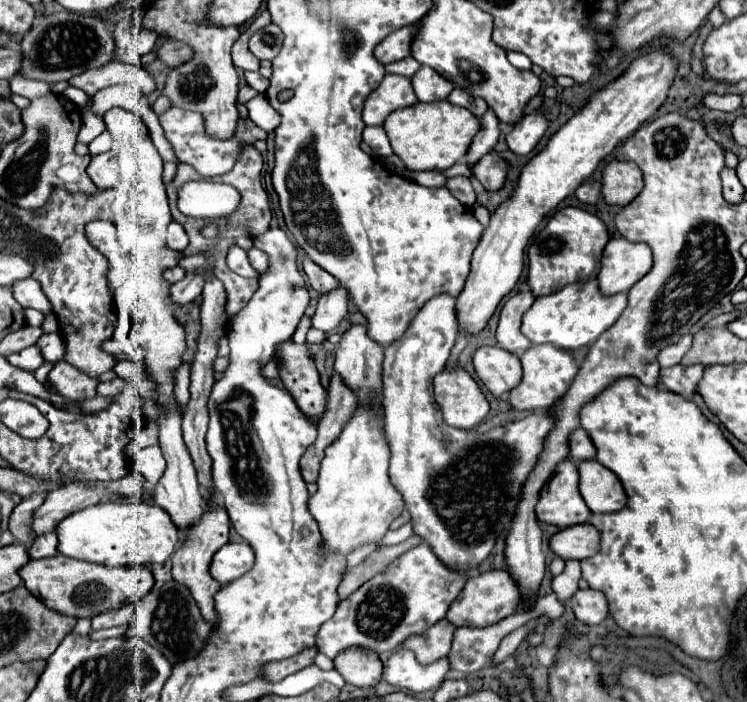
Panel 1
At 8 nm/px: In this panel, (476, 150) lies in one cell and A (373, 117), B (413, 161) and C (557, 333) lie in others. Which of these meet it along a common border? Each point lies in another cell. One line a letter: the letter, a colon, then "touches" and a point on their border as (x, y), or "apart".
A: apart
B: touches (472, 139)
C: apart

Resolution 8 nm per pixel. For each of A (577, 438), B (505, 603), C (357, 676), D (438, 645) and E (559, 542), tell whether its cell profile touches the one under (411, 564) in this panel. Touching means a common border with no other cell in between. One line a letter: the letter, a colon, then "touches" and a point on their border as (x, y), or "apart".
A: apart
B: touches (458, 595)
C: touches (357, 646)
D: touches (422, 631)
E: apart

